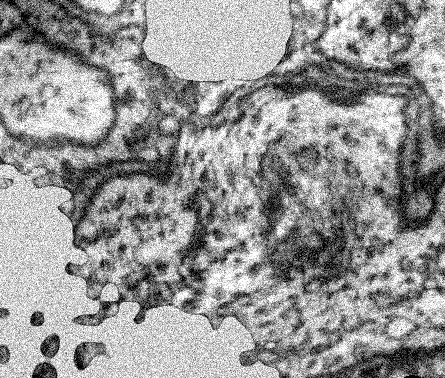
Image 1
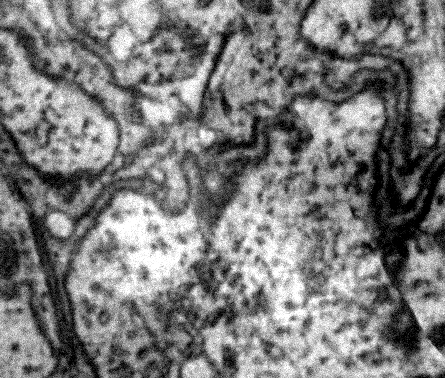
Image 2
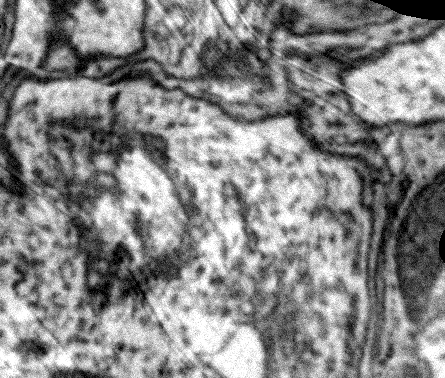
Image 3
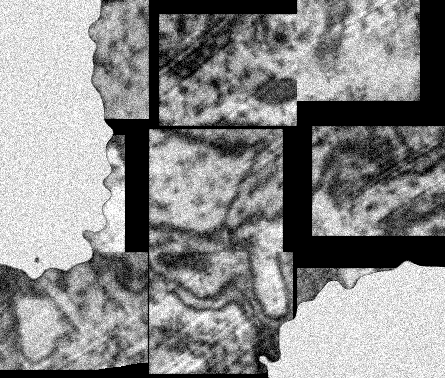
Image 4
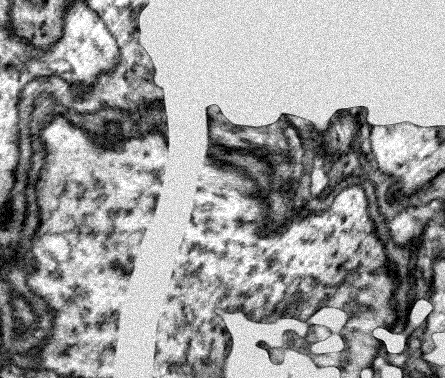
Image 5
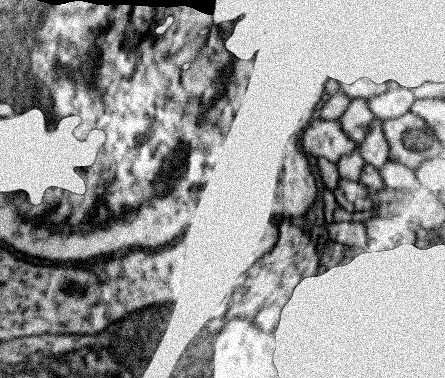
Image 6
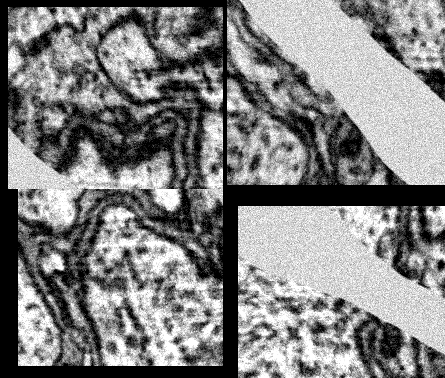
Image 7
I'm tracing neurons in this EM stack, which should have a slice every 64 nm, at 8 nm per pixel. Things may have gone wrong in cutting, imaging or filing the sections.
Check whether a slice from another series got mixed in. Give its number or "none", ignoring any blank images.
6

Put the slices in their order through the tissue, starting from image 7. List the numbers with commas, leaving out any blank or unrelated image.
7, 5, 2, 1, 3, 4

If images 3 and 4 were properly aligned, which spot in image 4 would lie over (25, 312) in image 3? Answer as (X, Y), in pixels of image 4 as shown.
(272, 56)

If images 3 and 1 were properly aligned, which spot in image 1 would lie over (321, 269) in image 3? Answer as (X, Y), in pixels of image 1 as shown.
(109, 277)

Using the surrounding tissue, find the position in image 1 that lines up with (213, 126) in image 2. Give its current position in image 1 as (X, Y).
(205, 104)

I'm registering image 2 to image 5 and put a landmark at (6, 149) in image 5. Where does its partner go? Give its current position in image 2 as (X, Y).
(406, 139)

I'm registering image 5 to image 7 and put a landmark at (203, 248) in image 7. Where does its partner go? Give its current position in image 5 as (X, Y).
(271, 232)

